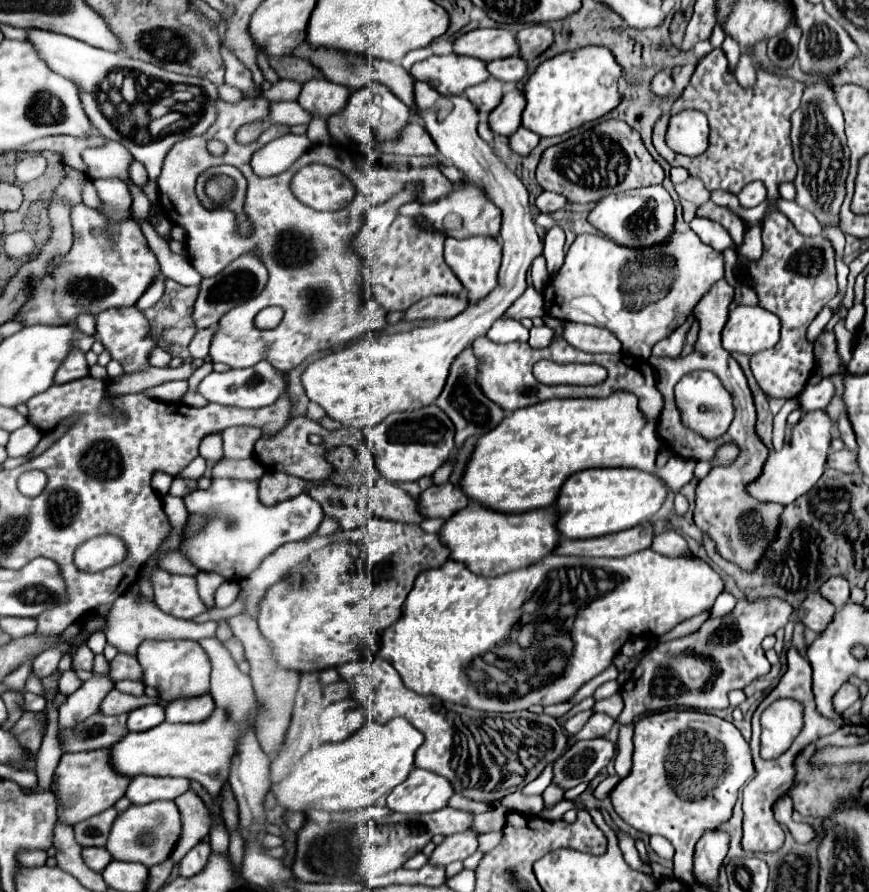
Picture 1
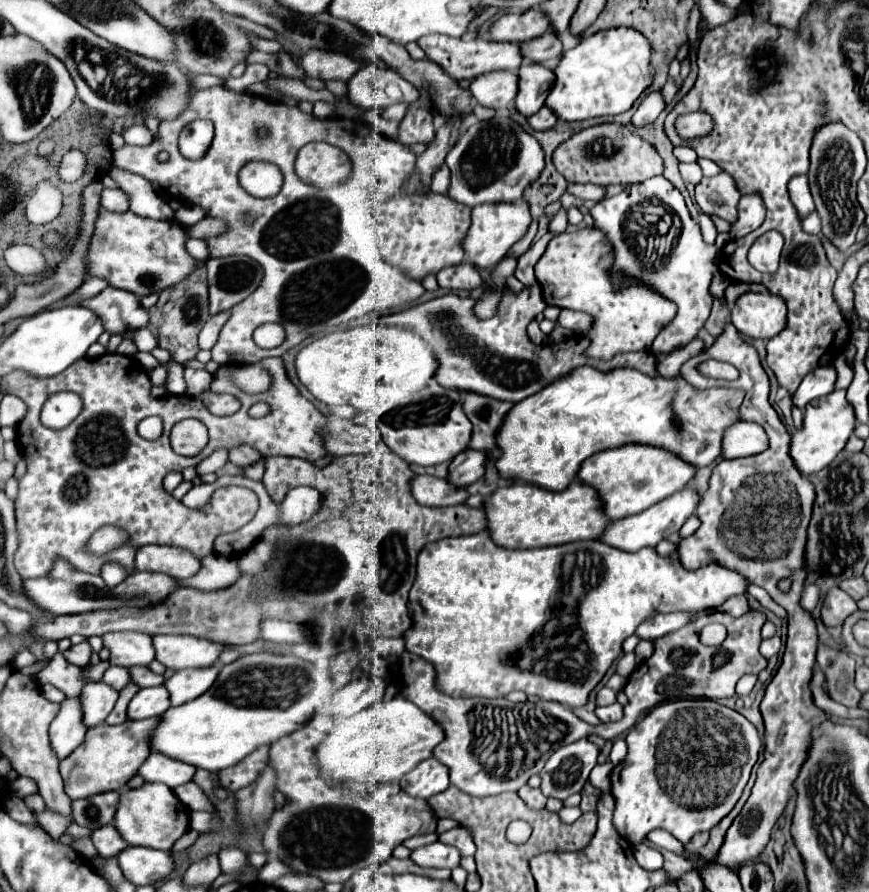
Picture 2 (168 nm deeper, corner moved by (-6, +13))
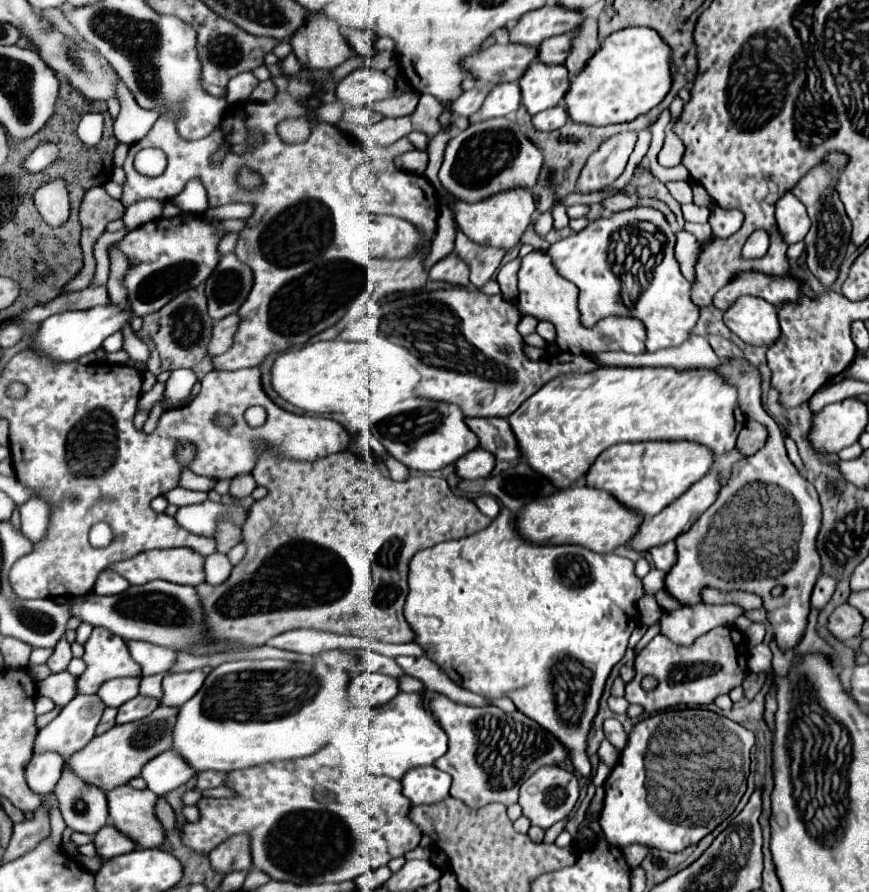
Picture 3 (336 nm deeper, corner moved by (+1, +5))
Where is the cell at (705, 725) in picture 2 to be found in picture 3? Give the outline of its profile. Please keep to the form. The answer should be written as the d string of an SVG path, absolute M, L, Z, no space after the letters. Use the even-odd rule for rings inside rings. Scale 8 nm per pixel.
M708 709L664 711L662 715L654 715L636 723L628 735L628 743L618 763L604 783L606 799L600 811L600 827L608 843L616 847L638 843L672 853L684 851L688 845L696 845L726 817L730 817L742 799L746 791L746 777L750 773L752 745L752 731ZM704 791L718 791L718 797L708 797Z

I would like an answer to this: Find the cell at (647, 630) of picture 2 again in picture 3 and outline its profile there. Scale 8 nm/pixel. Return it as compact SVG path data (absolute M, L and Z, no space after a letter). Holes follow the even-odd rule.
M684 605L678 611L666 611L660 619L660 633L678 645L692 645L698 635L718 627L732 625L744 611L726 605Z

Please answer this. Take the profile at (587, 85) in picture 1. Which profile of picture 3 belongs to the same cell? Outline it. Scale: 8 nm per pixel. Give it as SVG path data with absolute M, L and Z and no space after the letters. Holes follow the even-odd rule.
M628 27L608 35L600 49L588 59L586 67L570 79L562 105L574 123L604 127L624 123L650 111L670 91L670 47L654 29Z

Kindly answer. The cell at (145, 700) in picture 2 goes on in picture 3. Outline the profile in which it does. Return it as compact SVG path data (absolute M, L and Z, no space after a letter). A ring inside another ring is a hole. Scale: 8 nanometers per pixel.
M138 695L130 701L126 701L124 705L118 707L118 717L116 721L118 723L132 723L132 721L140 721L144 717L148 717L156 707L160 705L158 699L154 697L144 697L144 695Z

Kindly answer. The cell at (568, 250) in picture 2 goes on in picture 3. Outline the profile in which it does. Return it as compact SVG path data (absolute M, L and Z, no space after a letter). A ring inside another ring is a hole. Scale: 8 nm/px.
M532 251L522 259L522 267L518 271L518 303L524 315L532 315L540 321L550 321L556 325L558 337L556 343L562 351L570 351L574 355L596 355L600 351L624 351L624 353L644 353L646 327L640 319L632 317L604 317L592 327L584 327L578 311L578 287L564 279L558 269L552 265L548 253Z

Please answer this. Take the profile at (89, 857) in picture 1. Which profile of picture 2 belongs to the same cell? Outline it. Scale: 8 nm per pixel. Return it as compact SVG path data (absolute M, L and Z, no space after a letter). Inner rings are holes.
M109 825L109 827L99 827L97 831L93 831L93 837L91 837L91 839L93 839L95 847L97 847L97 853L103 855L103 857L119 855L119 853L127 847L125 839L121 839L119 831L117 831L113 825Z

